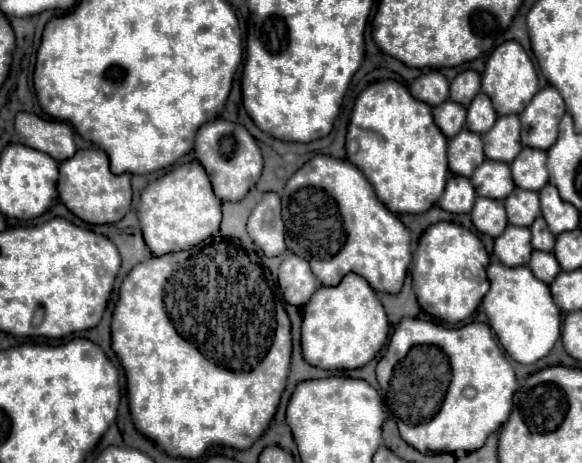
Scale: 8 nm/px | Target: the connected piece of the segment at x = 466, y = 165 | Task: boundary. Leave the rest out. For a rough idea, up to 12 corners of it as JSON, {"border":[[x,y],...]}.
{"border":[[462,130],[448,142],[452,174],[470,178],[484,162],[480,134]]}

